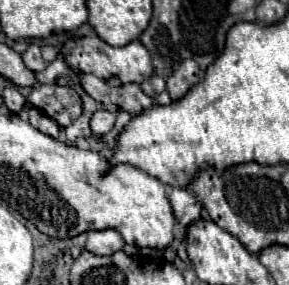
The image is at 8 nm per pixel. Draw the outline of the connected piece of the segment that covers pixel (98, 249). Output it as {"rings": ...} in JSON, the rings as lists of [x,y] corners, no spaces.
{"rings":[[[93,230],[93,232],[87,232],[87,236],[89,238],[85,248],[97,256],[111,256],[125,246],[117,230]]]}

